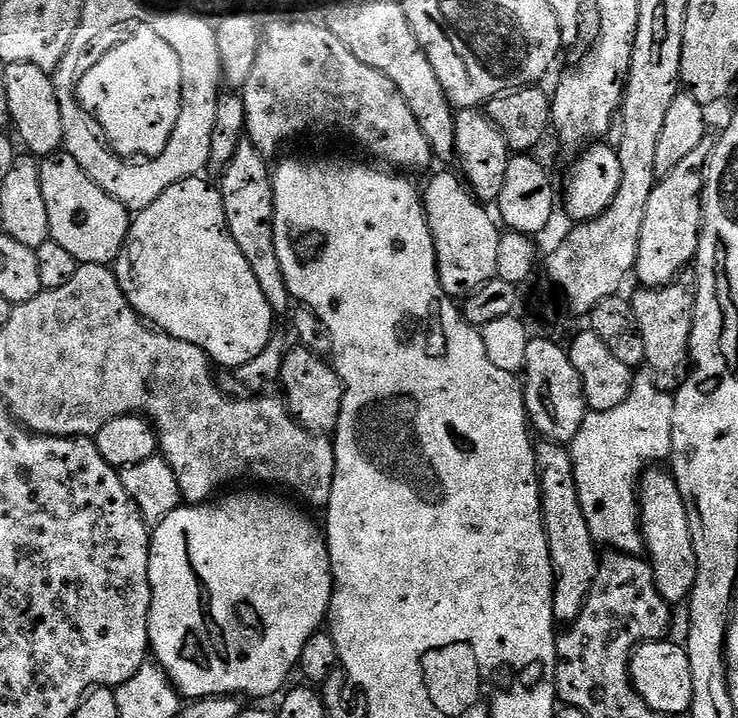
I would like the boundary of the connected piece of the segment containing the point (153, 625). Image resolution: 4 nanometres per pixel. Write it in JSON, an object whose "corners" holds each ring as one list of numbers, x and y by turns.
{"corners":[[244,492,241,496,228,496,225,500,219,500,217,499,211,506,178,507,174,510,174,514,170,514,162,523,151,529,148,546,150,554,148,577,152,591,148,615,150,652,155,663,168,675,172,687,180,693,181,697,189,701,202,700,205,696,245,698,244,696,274,695,275,697,289,683,288,675,297,671,306,642,310,642,312,635,325,627,334,587,328,542,325,533,321,529,319,532,312,525,311,518,295,508,297,507,295,503,287,504,276,496,259,496,256,492]]}

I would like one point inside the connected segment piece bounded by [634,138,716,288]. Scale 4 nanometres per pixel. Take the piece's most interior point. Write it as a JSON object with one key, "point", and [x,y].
{"point":[670,237]}

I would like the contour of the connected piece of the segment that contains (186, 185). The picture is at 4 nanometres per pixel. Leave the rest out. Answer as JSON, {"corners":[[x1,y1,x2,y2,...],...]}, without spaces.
{"corners":[[198,175,174,182,158,202,150,202,150,206,131,217,128,236,119,258,114,261,114,271,128,305,149,325,198,346,213,365,221,364,224,370,231,370,241,368,266,350,274,335,274,313,258,287,250,262,246,262,242,250,238,250,238,242,230,234,219,187,215,183,207,184,204,179]]}

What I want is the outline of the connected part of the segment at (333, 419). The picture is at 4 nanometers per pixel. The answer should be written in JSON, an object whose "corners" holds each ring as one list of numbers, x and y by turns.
{"corners":[[303,346,289,347,284,354,279,383,284,384,282,396,289,412,304,429,317,434,335,433,342,410,344,383,340,381,335,367,325,357,315,356,310,349]]}

